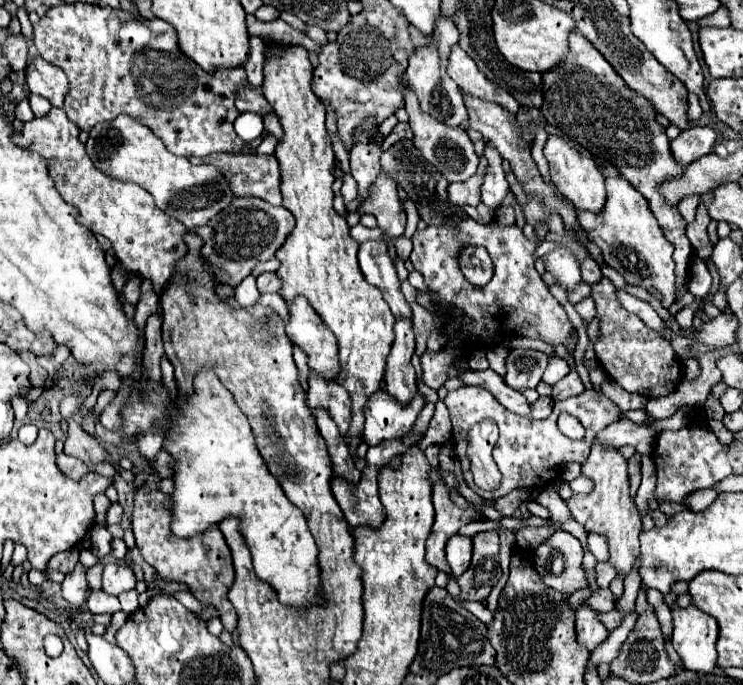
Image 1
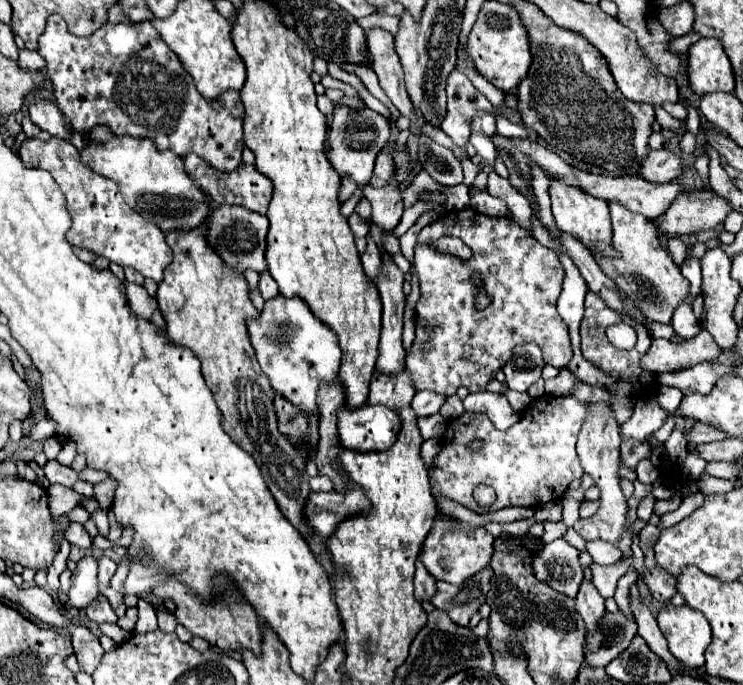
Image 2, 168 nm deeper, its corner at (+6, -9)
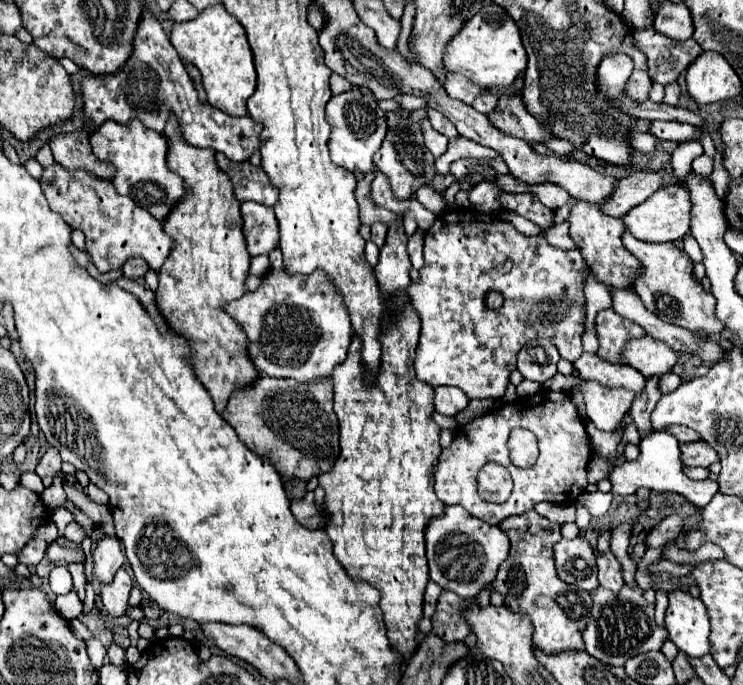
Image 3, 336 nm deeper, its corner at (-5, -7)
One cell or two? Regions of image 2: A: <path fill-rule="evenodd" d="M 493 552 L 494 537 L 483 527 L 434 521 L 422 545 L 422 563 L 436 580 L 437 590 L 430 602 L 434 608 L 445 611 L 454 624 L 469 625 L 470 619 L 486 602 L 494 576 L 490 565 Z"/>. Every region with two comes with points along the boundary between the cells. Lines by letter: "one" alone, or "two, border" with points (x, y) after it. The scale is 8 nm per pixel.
A: two, border (489, 565), (485, 565), (479, 571), (457, 584), (445, 580), (436, 581)

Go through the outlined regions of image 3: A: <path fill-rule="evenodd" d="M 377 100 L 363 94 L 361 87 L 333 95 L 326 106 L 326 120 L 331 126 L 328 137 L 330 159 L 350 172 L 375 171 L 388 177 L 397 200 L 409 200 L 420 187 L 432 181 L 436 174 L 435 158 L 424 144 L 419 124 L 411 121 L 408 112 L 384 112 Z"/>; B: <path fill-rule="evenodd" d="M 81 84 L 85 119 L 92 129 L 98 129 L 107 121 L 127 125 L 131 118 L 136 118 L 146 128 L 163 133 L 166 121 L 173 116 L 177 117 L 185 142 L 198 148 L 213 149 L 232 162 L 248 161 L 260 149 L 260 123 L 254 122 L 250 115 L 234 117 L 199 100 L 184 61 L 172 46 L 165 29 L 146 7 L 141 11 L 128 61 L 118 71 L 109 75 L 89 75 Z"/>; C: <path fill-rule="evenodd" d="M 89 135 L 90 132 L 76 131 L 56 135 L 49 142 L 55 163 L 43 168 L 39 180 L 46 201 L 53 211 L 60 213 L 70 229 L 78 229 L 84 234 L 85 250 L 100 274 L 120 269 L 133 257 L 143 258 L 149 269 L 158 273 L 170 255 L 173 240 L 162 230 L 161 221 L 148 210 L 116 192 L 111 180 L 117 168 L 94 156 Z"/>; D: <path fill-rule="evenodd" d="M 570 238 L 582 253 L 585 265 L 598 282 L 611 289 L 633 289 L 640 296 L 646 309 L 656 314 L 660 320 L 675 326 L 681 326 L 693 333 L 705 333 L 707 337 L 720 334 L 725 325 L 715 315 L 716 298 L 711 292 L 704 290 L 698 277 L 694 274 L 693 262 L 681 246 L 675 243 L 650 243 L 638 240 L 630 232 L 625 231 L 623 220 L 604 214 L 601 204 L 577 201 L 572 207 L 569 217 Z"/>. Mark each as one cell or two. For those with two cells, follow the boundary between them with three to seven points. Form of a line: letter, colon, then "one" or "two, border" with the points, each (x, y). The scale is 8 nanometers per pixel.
A: two, border (385, 113), (386, 135), (373, 154), (372, 162), (374, 169)
B: one
C: two, border (55, 163), (59, 163), (69, 172), (82, 169), (95, 177), (110, 181)
D: two, border (625, 231), (622, 234), (621, 241), (642, 266), (633, 284), (633, 288)

